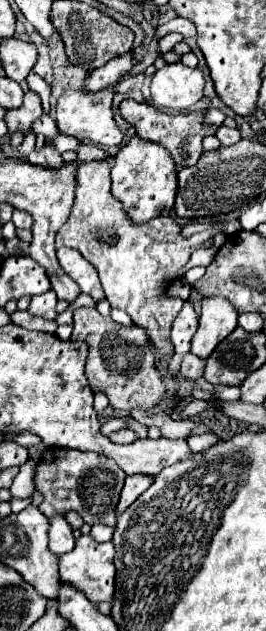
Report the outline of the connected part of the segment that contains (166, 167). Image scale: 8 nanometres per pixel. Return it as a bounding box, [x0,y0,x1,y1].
[112,138,176,222]

